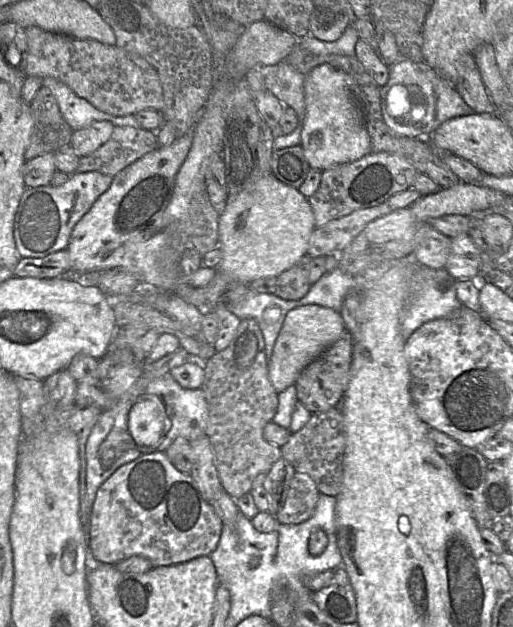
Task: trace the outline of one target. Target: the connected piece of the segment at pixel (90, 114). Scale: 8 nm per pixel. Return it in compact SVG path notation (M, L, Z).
M44 78L42 86L51 90L64 120L73 131L87 127L97 121L109 121L115 126L139 127L134 115L114 116L105 113L94 107L86 99L79 97L66 84L54 78Z

